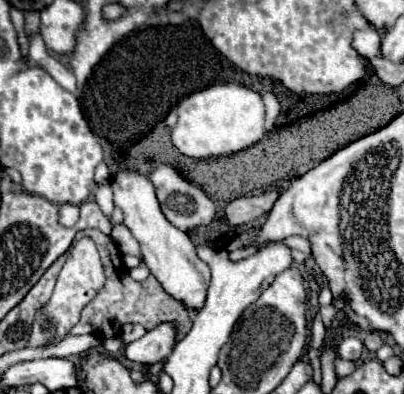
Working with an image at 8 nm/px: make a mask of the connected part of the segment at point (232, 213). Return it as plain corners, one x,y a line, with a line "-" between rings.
274,189
270,193
264,193
260,197
238,197
226,205
226,217
230,225
244,225
262,213
270,211
272,203
278,199
282,189

